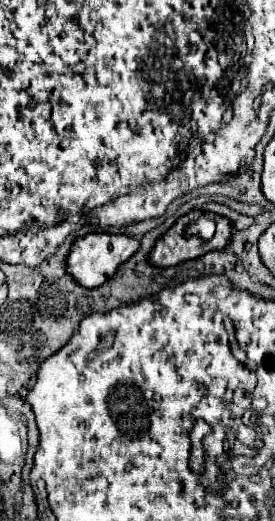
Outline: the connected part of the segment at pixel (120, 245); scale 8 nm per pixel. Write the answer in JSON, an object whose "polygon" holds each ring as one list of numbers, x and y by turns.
{"polygon":[[106,232,88,234,72,244,70,256,66,260,66,270,74,276,74,280,80,286,96,288,102,286,106,280,110,280,116,274,116,270,138,252,138,248,140,248,140,240,126,234,106,234]]}

